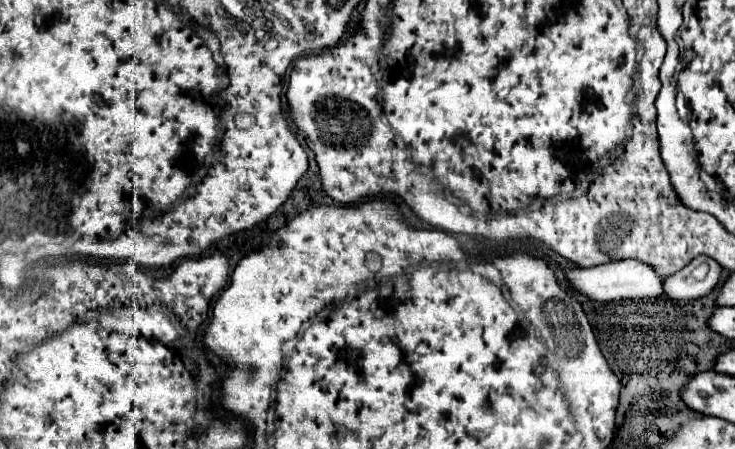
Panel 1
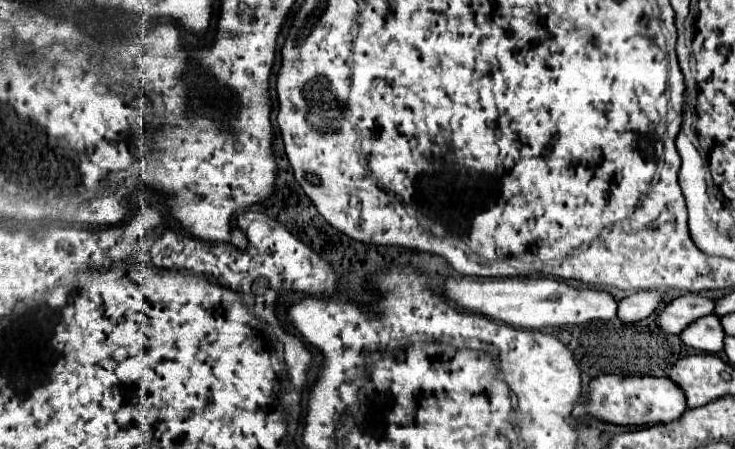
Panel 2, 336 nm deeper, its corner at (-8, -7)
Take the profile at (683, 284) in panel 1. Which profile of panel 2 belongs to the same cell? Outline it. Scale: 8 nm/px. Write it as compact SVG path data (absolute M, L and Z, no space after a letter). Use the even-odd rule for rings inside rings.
M637 291L629 297L623 297L617 307L617 317L625 323L641 321L649 317L661 305L663 293L661 291Z

